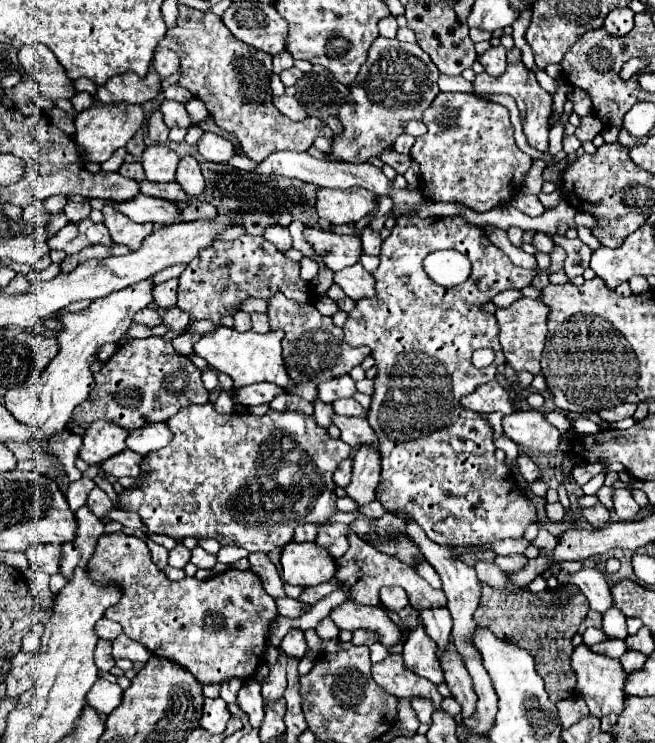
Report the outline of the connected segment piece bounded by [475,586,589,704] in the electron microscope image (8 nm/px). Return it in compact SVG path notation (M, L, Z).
M483 586L481 602L475 610L475 624L489 626L489 630L493 630L497 636L509 642L515 642L521 648L527 648L527 652L531 652L531 656L537 660L537 672L545 680L549 698L553 700L553 704L557 704L559 700L575 694L577 678L571 668L571 652L573 652L571 636L577 634L579 624L585 620L589 612L589 604L587 604L587 598L579 594L579 596L573 596L573 602L565 610L555 612L547 608L545 602L549 600L551 600L549 590L539 594L529 590L505 594L505 592L497 592L495 588Z

